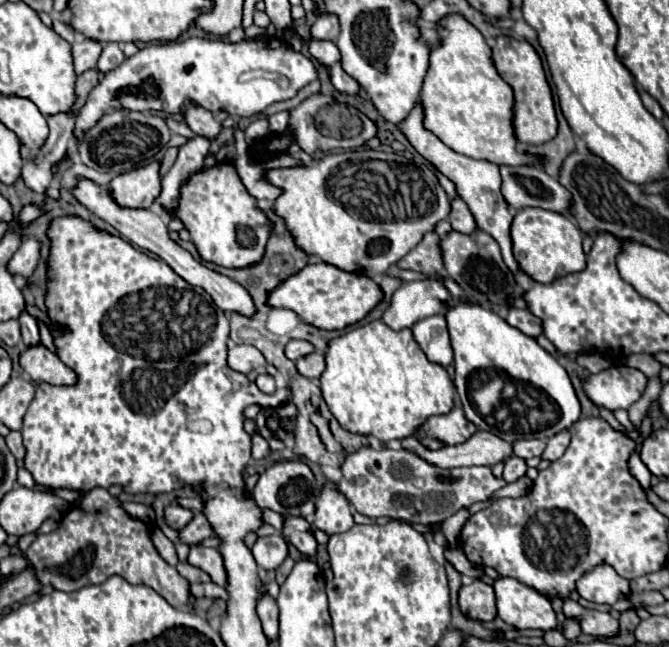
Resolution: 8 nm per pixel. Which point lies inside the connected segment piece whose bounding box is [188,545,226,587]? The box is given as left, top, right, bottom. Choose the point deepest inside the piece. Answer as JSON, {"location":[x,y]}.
{"location":[205,558]}

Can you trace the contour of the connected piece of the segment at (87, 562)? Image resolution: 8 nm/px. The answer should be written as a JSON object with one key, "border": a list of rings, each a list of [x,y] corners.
{"border":[[[94,487],[92,491],[88,491],[70,511],[68,515],[64,515],[64,519],[60,521],[58,529],[54,529],[48,535],[38,535],[32,545],[26,551],[26,557],[30,561],[30,565],[34,567],[38,579],[42,585],[52,585],[54,589],[60,591],[76,591],[80,587],[86,585],[96,585],[96,583],[104,583],[108,577],[112,575],[120,575],[124,577],[128,583],[134,585],[148,585],[152,587],[160,597],[164,597],[172,607],[184,607],[188,603],[190,597],[190,585],[188,581],[174,569],[170,567],[154,549],[148,527],[140,521],[140,519],[132,519],[118,503],[116,497],[112,497],[106,489],[102,487]]]}

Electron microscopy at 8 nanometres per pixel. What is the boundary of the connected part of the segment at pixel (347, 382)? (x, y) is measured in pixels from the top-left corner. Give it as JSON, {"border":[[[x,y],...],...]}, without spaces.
{"border":[[[372,321],[330,341],[320,389],[328,409],[346,431],[372,435],[380,443],[416,435],[428,417],[450,413],[456,395],[446,369],[426,359],[412,331],[392,331],[382,321]]]}

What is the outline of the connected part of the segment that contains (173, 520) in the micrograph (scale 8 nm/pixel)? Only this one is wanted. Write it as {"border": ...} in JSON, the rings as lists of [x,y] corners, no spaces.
{"border":[[[168,505],[164,509],[164,519],[166,519],[168,527],[180,531],[180,527],[184,527],[192,519],[192,513],[180,505]]]}

